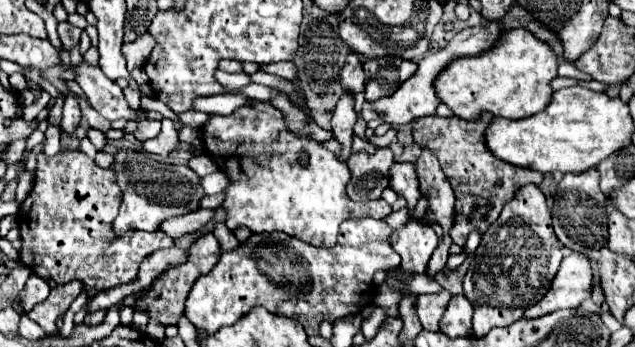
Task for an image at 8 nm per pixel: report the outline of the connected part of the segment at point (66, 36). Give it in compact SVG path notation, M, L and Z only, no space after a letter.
M65 20L65 22L59 22L59 38L61 38L61 42L63 42L63 50L71 52L71 48L79 44L81 32L83 32L81 28L71 26L67 20Z

